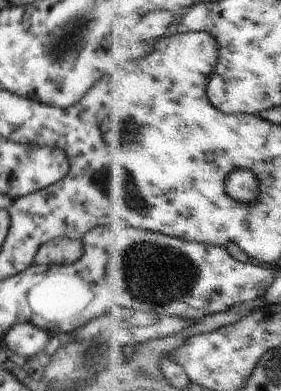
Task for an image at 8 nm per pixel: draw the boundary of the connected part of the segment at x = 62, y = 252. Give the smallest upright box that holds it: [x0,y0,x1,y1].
[33,238,84,266]

